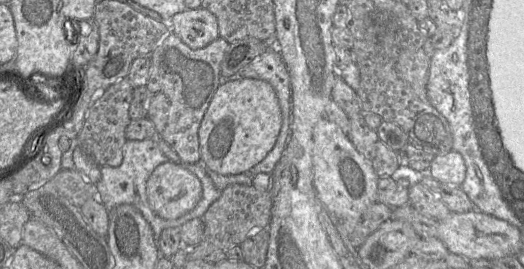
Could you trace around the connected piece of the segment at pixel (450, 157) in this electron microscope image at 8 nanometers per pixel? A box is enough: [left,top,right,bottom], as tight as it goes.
[427,150,466,187]

